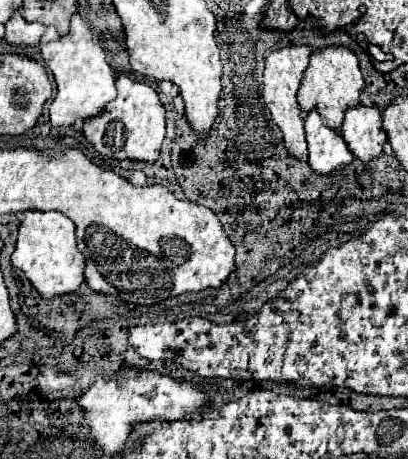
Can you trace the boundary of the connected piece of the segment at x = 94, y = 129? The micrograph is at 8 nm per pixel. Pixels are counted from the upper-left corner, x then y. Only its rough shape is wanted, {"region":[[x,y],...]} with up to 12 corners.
{"region":[[118,75],[116,99],[84,121],[106,159],[154,163],[164,105],[146,83]]}

